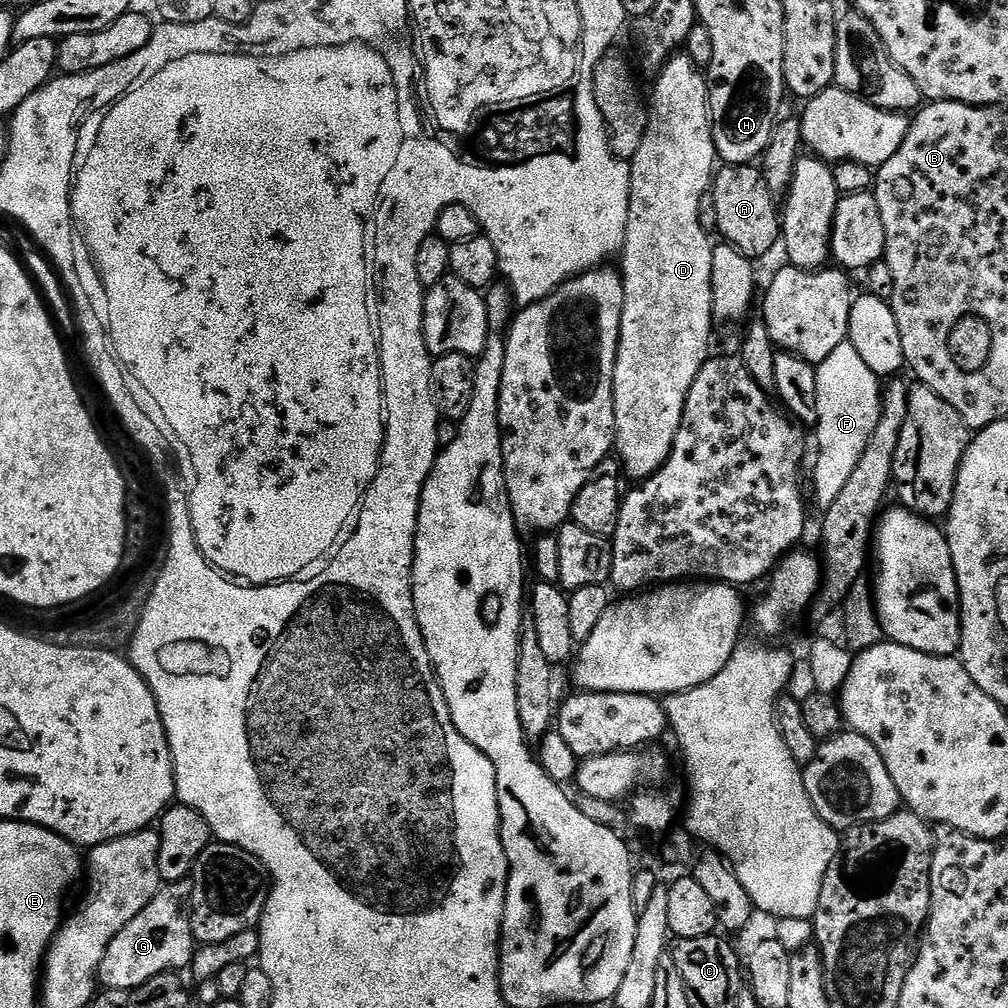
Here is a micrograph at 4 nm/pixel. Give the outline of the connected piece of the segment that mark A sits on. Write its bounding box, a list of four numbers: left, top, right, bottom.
[710,164,782,262]

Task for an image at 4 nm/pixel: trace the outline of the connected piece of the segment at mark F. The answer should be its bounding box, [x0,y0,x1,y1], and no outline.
[812,342,882,509]

